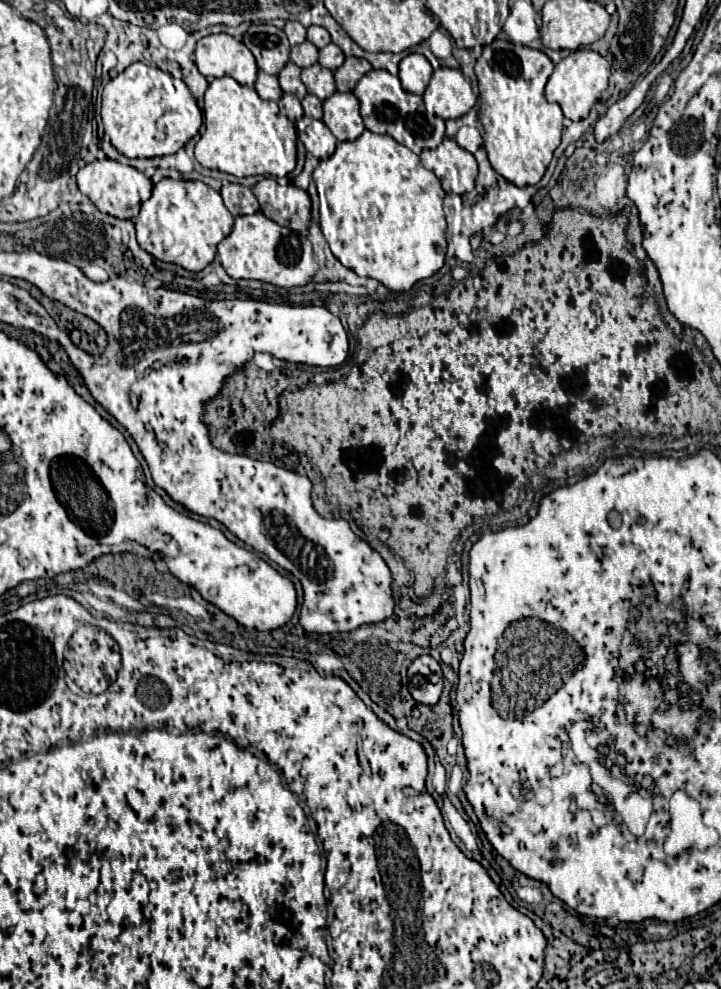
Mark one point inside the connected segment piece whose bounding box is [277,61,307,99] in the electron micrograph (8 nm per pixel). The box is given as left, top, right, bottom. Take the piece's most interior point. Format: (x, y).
(290, 78)

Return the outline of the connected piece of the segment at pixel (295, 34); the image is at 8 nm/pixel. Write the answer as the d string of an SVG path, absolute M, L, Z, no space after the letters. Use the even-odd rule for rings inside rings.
M287 21L283 31L287 33L287 39L289 39L291 45L297 45L297 43L305 41L305 27L299 21Z

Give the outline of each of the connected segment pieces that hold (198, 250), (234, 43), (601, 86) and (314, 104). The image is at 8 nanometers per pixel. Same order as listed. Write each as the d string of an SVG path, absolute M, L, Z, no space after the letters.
M161 179L153 195L141 203L141 213L133 219L137 243L159 261L181 265L189 271L205 269L217 253L217 245L231 233L233 215L223 205L219 191L201 181Z
M227 33L203 37L195 47L195 63L207 79L229 75L247 87L253 87L259 71L253 53Z
M577 49L555 65L555 69L553 69L553 73L545 85L545 97L551 103L559 103L559 107L563 109L563 115L567 119L581 121L589 115L593 103L607 89L609 75L611 75L609 63L599 53L595 53L591 49Z
M307 95L301 103L303 103L303 109L305 109L305 115L307 115L307 117L321 119L323 109L321 109L321 101L319 101L315 95Z

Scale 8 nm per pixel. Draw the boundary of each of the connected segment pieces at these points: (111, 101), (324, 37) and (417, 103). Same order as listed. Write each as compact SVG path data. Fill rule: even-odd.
M133 63L123 73L119 73L115 79L111 79L103 89L103 105L101 105L101 117L105 125L105 133L111 139L111 145L123 153L125 157L161 157L169 153L177 153L191 137L197 135L203 115L197 107L197 101L193 99L189 87L181 78L175 79L169 73L161 69L153 69L151 65Z
M311 25L311 27L307 29L307 39L309 39L317 49L323 49L325 45L331 43L331 37L329 37L327 29L323 29L323 27L319 27L319 25Z
M371 69L365 77L361 77L361 81L357 83L353 95L361 103L361 117L363 117L363 123L369 131L391 135L397 143L409 147L417 155L423 149L435 149L445 137L445 129L439 131L437 127L433 127L427 121L423 99L415 93L407 93L401 87L399 77L391 75L385 69Z

